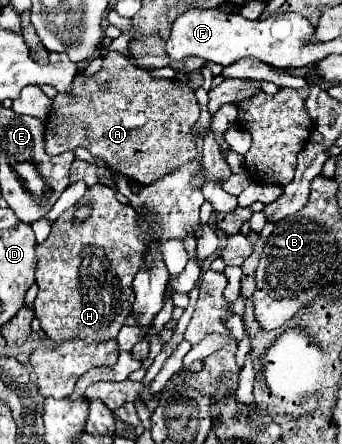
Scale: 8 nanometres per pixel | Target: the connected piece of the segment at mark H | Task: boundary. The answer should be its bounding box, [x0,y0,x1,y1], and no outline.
[35,186,147,344]

